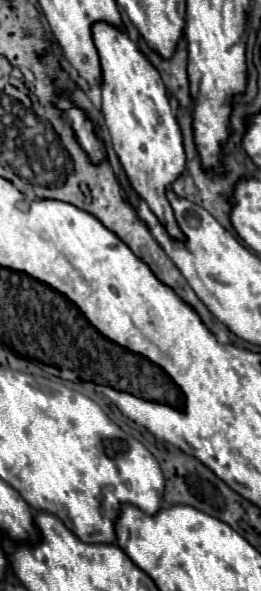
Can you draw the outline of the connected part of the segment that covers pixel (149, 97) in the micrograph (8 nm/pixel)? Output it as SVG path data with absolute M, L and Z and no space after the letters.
M95 22L91 32L101 60L101 112L111 146L133 190L149 204L151 212L161 220L167 232L173 238L183 240L183 232L179 230L173 218L173 208L165 196L165 190L185 168L181 128L171 110L167 88L151 60L125 30L107 22Z

